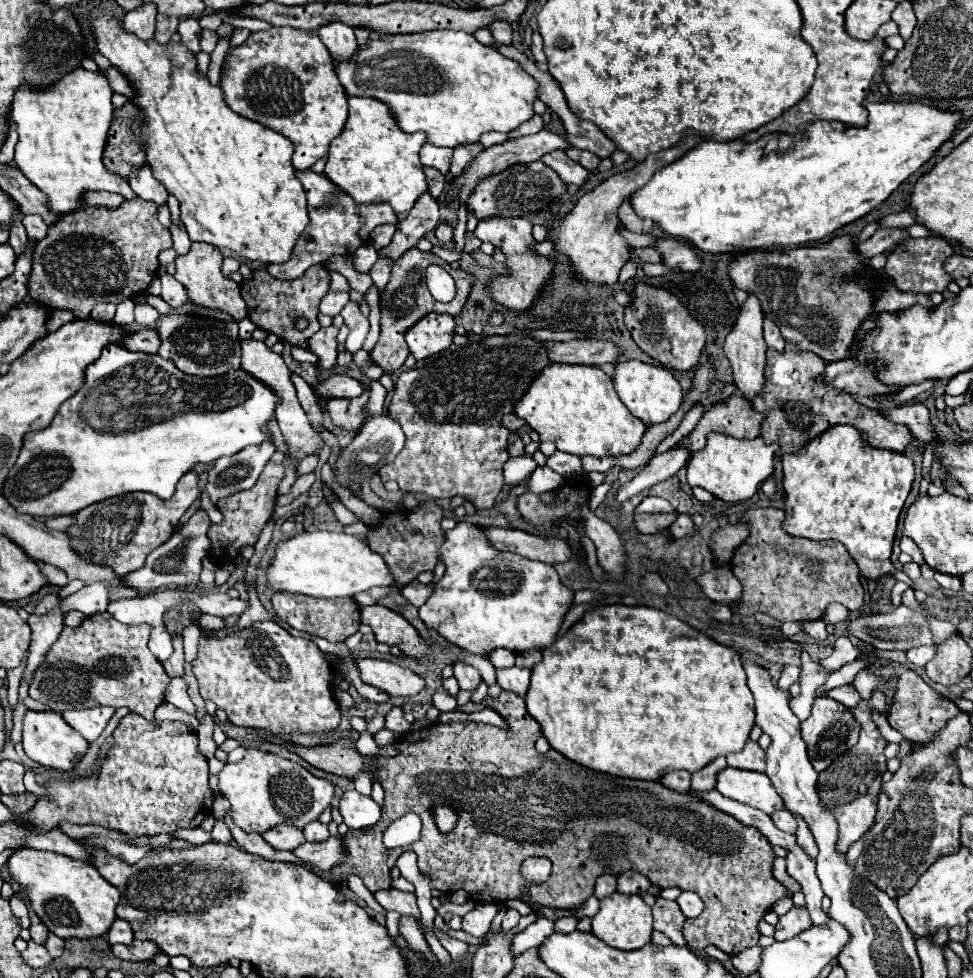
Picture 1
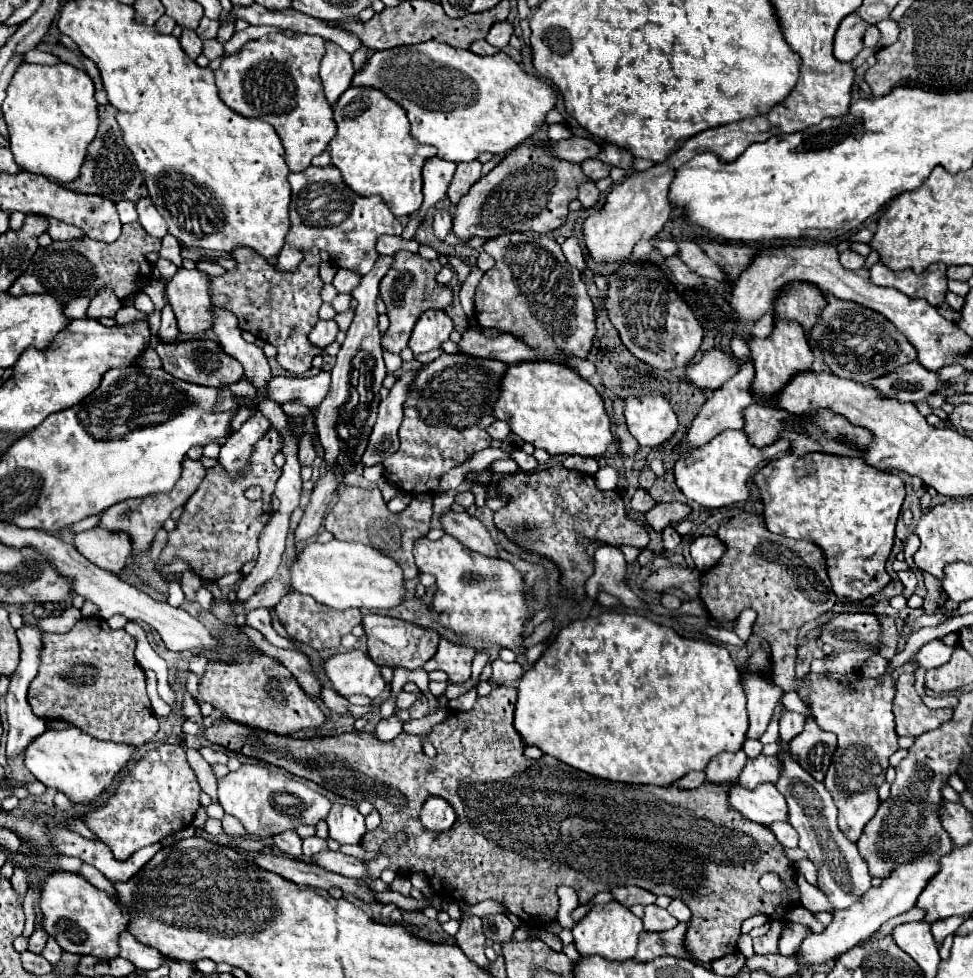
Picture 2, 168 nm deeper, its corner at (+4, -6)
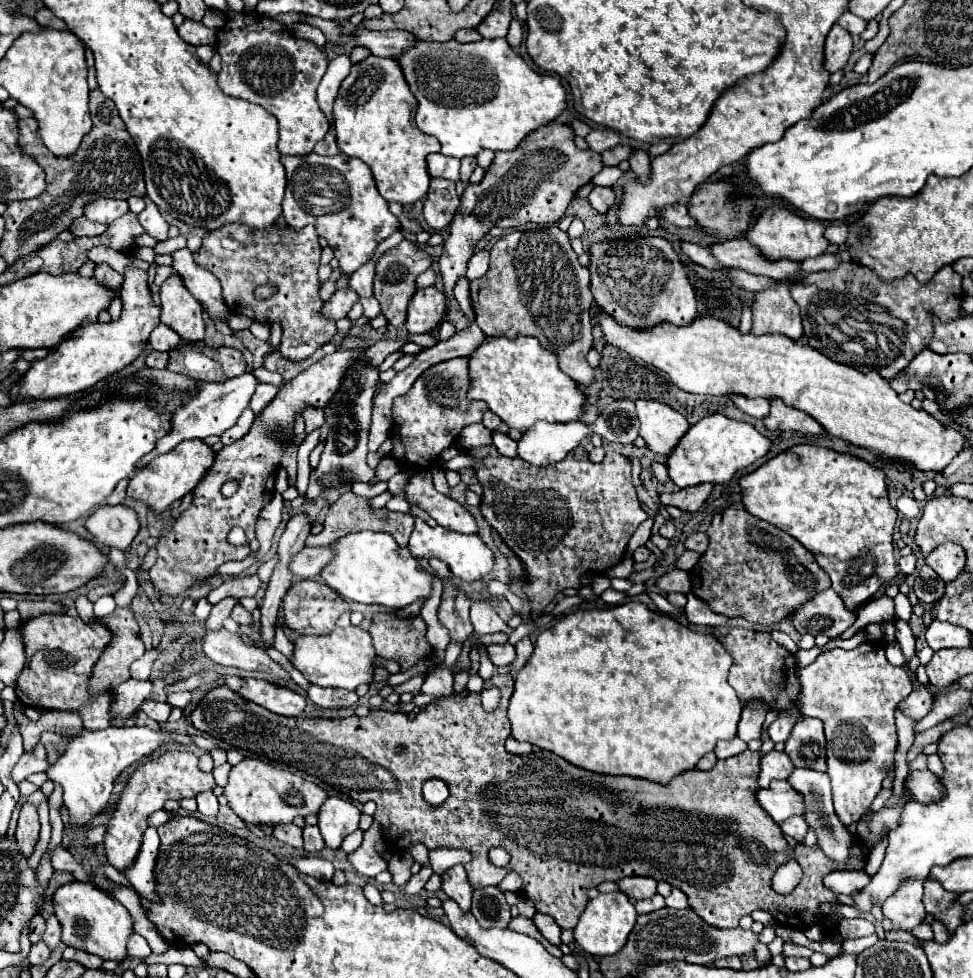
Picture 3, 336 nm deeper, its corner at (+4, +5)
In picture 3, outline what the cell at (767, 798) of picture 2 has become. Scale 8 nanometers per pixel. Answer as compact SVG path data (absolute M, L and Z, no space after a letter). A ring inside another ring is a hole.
M773 781L771 787L759 789L755 799L775 823L783 823L787 817L803 815L805 811L803 797L787 781Z

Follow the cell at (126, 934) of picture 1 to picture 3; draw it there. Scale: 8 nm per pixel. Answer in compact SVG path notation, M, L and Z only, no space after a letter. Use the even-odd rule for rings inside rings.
M133 933L133 935L129 937L127 951L129 951L129 955L131 955L131 957L139 957L139 959L143 959L143 957L151 955L151 947L149 947L147 939L145 939L145 937L141 937L139 933Z

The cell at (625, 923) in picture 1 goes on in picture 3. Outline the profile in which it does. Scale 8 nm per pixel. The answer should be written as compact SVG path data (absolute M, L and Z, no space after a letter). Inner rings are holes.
M621 891L601 893L599 897L595 897L587 903L587 911L579 917L579 923L573 929L575 943L585 953L591 953L591 955L597 955L597 957L615 955L617 951L621 951L621 947L625 947L627 937L629 937L629 933L635 925L635 919L637 919L637 911L629 903L629 897L625 893L621 893Z

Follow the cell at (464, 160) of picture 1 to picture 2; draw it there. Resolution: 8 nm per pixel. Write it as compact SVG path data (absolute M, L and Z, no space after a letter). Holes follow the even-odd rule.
M475 160L475 162L459 162L455 178L453 178L451 186L449 186L451 204L457 204L479 178L481 178L481 162L479 160Z

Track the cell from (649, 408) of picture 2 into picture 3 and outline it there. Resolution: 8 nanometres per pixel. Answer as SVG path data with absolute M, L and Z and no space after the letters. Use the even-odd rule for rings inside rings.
M637 399L637 417L639 417L639 435L647 441L649 449L661 455L667 455L677 447L679 439L689 429L687 419L661 401Z

